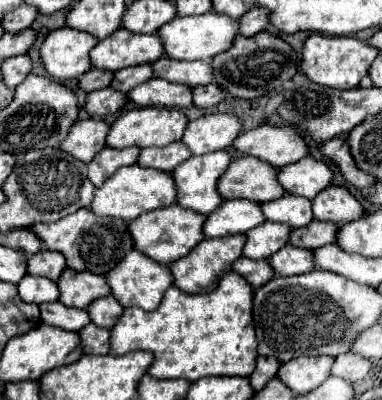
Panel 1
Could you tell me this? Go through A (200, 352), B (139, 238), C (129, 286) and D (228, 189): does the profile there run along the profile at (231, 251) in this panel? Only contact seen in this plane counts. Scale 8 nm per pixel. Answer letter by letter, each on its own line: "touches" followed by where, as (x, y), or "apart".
A: touches (203, 292)
B: touches (187, 252)
C: touches (171, 275)
D: apart

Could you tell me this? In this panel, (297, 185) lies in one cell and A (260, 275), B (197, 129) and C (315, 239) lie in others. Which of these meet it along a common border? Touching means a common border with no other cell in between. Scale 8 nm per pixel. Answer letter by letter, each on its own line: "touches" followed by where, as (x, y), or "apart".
A: apart
B: apart
C: apart

